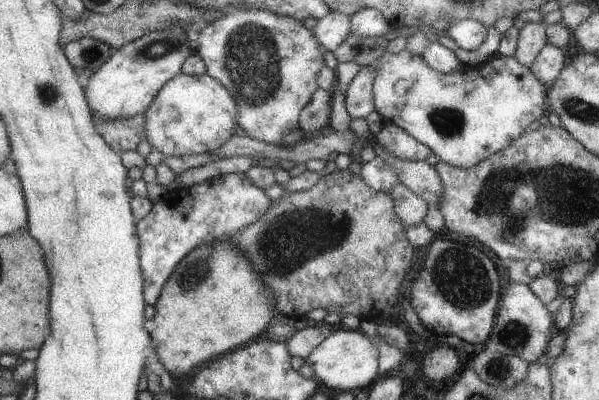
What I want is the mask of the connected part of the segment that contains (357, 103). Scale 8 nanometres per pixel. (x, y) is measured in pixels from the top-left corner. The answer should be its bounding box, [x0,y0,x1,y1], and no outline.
[345,67,373,120]

